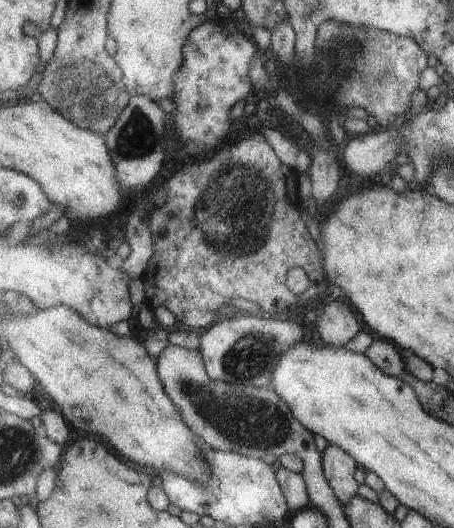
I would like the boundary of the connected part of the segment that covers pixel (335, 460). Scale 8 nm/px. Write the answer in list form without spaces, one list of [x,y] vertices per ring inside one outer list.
[[[328,444],[321,454],[324,475],[344,508],[355,498],[355,492],[359,488],[359,484],[355,482],[357,462],[350,453],[332,444]]]

